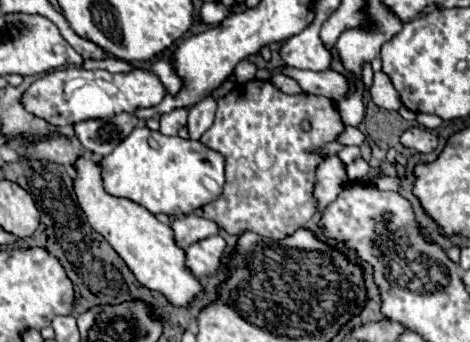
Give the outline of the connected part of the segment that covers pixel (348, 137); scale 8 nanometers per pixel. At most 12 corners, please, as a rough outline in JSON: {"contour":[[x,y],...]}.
{"contour":[[346,126],[338,136],[338,142],[358,144],[360,146],[366,136],[358,128]]}

